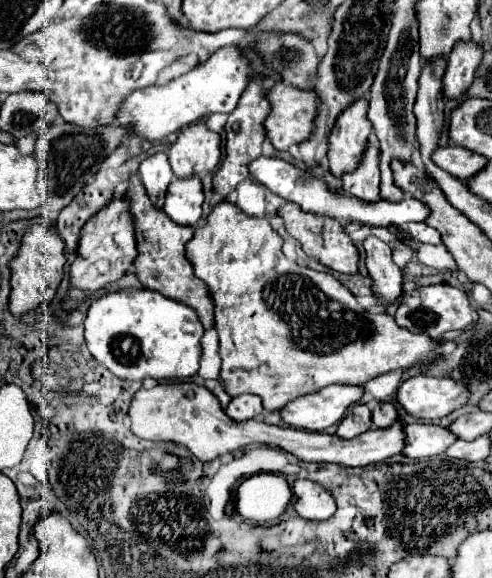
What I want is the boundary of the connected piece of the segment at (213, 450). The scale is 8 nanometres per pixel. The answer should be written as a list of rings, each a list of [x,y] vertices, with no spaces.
[[[168,382],[168,384],[158,384],[150,390],[140,388],[132,396],[128,416],[132,420],[132,432],[138,438],[152,442],[184,444],[202,462],[214,460],[216,456],[234,452],[248,444],[272,444],[298,456],[304,462],[330,462],[340,466],[368,466],[382,462],[394,454],[400,454],[404,450],[402,420],[396,420],[392,428],[370,428],[368,432],[352,440],[342,440],[340,436],[330,436],[320,432],[270,426],[260,420],[246,420],[244,424],[236,424],[236,420],[224,414],[218,398],[208,388],[192,382]]]

